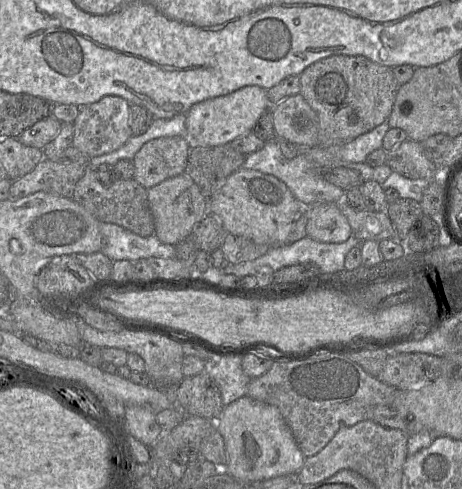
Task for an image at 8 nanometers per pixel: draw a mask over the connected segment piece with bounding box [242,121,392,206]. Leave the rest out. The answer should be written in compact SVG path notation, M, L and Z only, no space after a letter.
M384 121L374 129L342 145L329 147L297 146L299 154L292 159L285 158L275 140L272 139L265 141L260 150L246 155L242 168L257 170L275 176L287 185L302 206L320 203L341 203L344 190L326 181L320 175L320 170L345 167L357 171L363 181L374 180L382 185L391 174L391 168L386 163L378 167L371 167L364 161L368 154L382 147L383 138L389 129L388 122Z

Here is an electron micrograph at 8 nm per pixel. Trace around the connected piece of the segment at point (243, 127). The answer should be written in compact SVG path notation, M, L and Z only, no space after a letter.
M255 85L244 86L230 94L206 99L191 106L186 112L186 137L193 145L226 145L251 132L260 116L269 109L267 90Z

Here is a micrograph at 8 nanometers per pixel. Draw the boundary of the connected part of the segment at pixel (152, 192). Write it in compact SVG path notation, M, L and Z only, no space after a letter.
M187 175L168 178L147 190L148 203L154 220L155 235L165 244L176 245L189 236L208 213L208 200L197 184Z

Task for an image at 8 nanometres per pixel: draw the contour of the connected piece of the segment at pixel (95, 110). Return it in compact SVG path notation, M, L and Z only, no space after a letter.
M104 96L100 100L80 107L73 123L71 146L78 149L88 158L113 152L124 145L131 137L128 124L130 104L118 96Z

